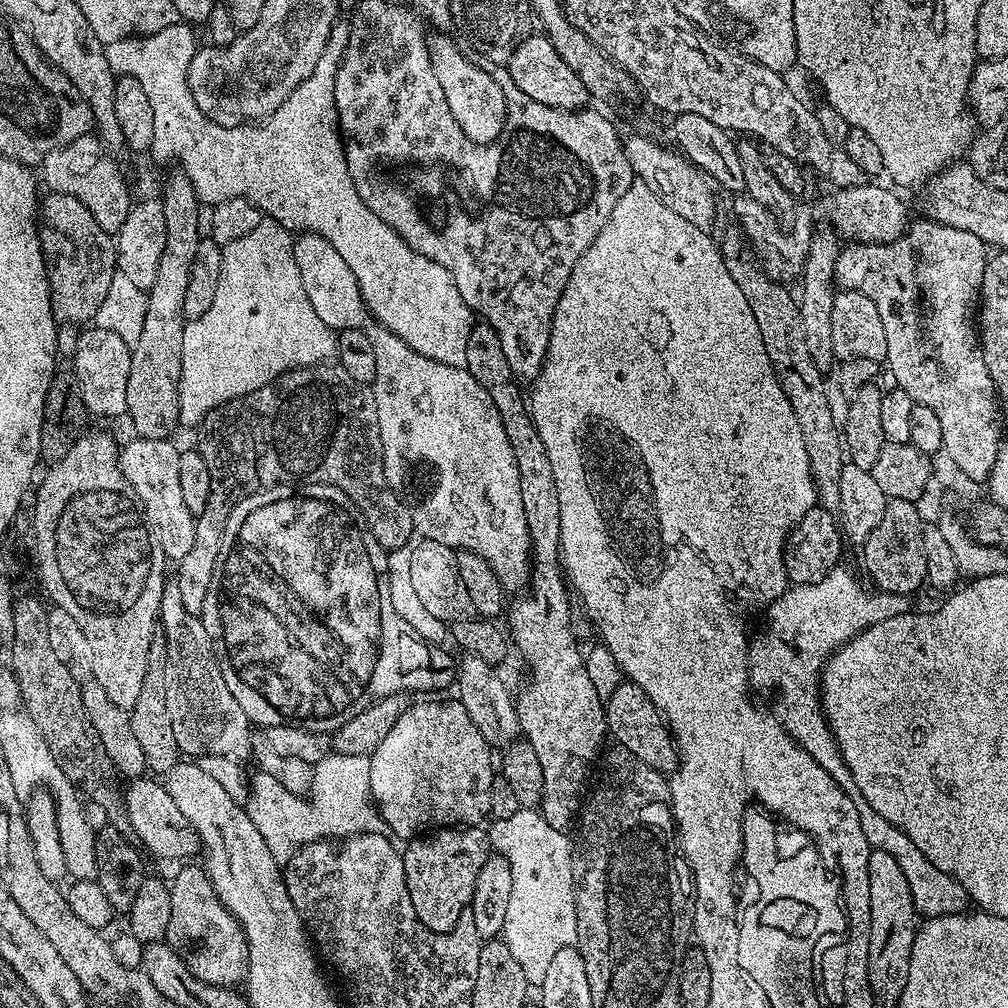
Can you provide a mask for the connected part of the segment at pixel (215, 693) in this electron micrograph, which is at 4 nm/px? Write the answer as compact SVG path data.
M168 582L164 585L164 593L162 594L162 602L160 603L160 619L159 627L164 633L164 641L166 642L166 706L170 710L170 722L174 726L174 738L178 742L181 753L188 758L201 758L204 756L216 755L222 758L237 760L239 762L246 761L248 756L253 755L252 741L254 739L253 725L246 718L246 714L242 710L242 706L238 706L238 702L234 702L234 694L230 694L230 686L226 686L226 678L222 678L222 670L220 663L216 660L216 652L212 648L212 639L210 634L206 634L206 626L203 619L194 614L190 614L190 610L186 610L186 606L182 606L182 598L178 594L178 586L174 582Z

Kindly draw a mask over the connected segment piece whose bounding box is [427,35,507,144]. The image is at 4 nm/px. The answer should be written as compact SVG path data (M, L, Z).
M429 35L427 41L438 86L442 86L442 94L446 94L446 106L450 106L454 122L462 126L462 134L466 134L466 138L470 138L475 144L492 144L500 139L507 112L503 83L499 79L496 81L487 72L487 67L479 68L450 37Z

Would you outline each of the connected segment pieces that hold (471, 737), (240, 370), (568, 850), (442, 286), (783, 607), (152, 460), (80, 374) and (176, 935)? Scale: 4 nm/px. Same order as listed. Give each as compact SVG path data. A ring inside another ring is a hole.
M432 698L429 704L413 703L394 722L394 730L382 738L370 757L370 790L384 827L393 837L415 838L429 830L449 826L476 826L492 804L492 756L490 745L470 722L459 702Z
M265 219L258 226L254 226L254 230L250 230L250 234L246 234L246 238L234 238L234 242L223 245L222 274L218 274L218 290L214 294L214 302L210 305L210 310L206 310L206 314L202 314L202 318L188 320L185 323L184 333L182 334L179 418L183 427L195 429L202 422L202 418L206 418L206 414L210 414L210 410L214 410L219 404L230 402L242 394L250 394L250 390L258 390L262 386L266 386L270 381L277 380L283 372L289 372L291 368L307 368L309 364L321 363L322 358L336 356L337 333L333 329L328 328L326 322L322 322L322 318L318 318L318 314L308 316L308 312L304 312L310 306L304 304L306 290L302 290L302 274L298 270L298 262L294 262L292 241L293 237L291 235L288 236L286 229L279 228L272 220Z
M520 808L515 810L509 816L504 816L497 822L493 828L490 828L490 844L499 855L502 855L510 862L510 874L514 874L514 882L510 890L510 910L506 914L506 926L502 933L503 942L510 948L515 958L518 958L520 966L527 970L533 968L539 969L541 966L549 964L554 958L554 954L559 948L569 947L576 939L576 901L574 899L574 885L572 882L572 849L573 845L570 843L569 837L563 832L554 830L554 826L550 826L550 822L546 822L546 818L541 816L539 811L531 808Z
M329 46L322 50L321 56L318 58L318 66L314 66L314 78L312 84L310 84L310 90L306 94L306 98L300 102L300 106L296 110L292 110L290 106L283 108L282 110L274 110L274 114L263 121L264 127L274 128L276 126L276 120L278 124L284 124L284 126L278 126L274 132L270 132L270 140L274 138L272 142L272 148L268 152L266 158L266 164L262 162L260 164L260 174L248 174L244 176L244 184L228 184L228 198L246 198L247 200L254 201L255 204L261 210L266 209L280 224L285 224L288 228L297 228L297 233L303 234L305 232L316 232L320 236L324 236L329 242L330 246L334 246L334 250L338 250L338 254L342 254L342 258L346 258L346 266L350 266L350 270L360 268L360 277L358 278L358 286L363 290L362 298L366 302L366 306L372 311L372 316L382 326L386 326L386 330L390 330L402 338L402 342L406 342L406 346L410 346L410 350L418 350L418 354L426 354L426 358L434 358L434 362L446 362L446 366L458 366L459 368L466 368L466 338L470 338L470 330L474 323L474 314L466 306L466 302L462 302L462 294L458 294L458 286L454 286L454 278L450 278L450 270L446 270L446 266L438 266L438 262L434 262L430 258L426 258L422 254L418 254L411 248L407 242L404 241L404 237L400 236L392 229L386 222L382 222L382 218L378 218L378 214L374 214L374 210L370 210L366 206L366 202L362 202L362 198L358 196L358 190L354 190L354 182L350 178L350 170L346 166L346 158L344 157L344 141L342 139L342 133L340 131L339 123L336 119L336 103L334 102L334 78L338 74L338 66L340 65L340 52L335 47Z
M844 567L830 570L822 582L792 584L767 608L768 629L757 636L755 633L748 646L748 683L753 689L761 688L768 692L772 699L770 711L786 734L790 734L790 738L798 742L798 746L802 746L802 750L806 750L806 754L810 754L810 758L814 758L814 762L818 762L818 766L822 766L822 770L826 770L838 786L842 786L842 794L854 802L869 849L886 850L886 854L898 861L902 875L910 885L910 898L914 898L917 913L930 920L962 914L970 908L966 890L962 890L953 876L938 870L938 866L934 866L930 858L926 858L926 854L922 854L922 850L918 850L918 846L914 846L914 842L898 830L898 826L886 822L886 818L882 818L882 814L878 814L878 810L862 798L862 790L858 790L854 774L850 774L850 766L846 766L846 758L842 758L842 750L838 750L828 719L818 714L822 708L820 678L828 659L862 630L878 622L886 622L886 618L894 618L910 608L909 597L864 588L865 581L860 581Z
M136 436L128 445L120 448L120 469L126 482L130 482L134 490L155 547L159 551L161 548L169 561L172 559L172 562L178 562L186 558L186 554L190 554L190 546L194 546L196 517L190 514L190 510L186 508L186 501L182 498L178 478L178 458L181 449L175 448L172 443L171 439Z
M95 326L85 327L81 331L78 338L78 350L74 357L74 363L76 363L74 375L80 383L82 402L93 417L123 417L127 413L126 381L130 379L131 357L131 347L126 342L122 342L122 338L118 338L118 334Z
M188 862L170 880L170 926L166 943L190 966L202 982L230 988L248 974L248 943L242 926L214 890L207 871L199 863Z

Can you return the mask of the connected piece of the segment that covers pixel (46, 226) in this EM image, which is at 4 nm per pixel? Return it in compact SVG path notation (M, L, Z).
M48 192L45 197L38 204L38 227L52 313L57 325L84 326L95 317L98 306L102 306L118 270L116 241L113 233L102 230L102 226L94 222L94 214L90 214L78 198L57 192Z

